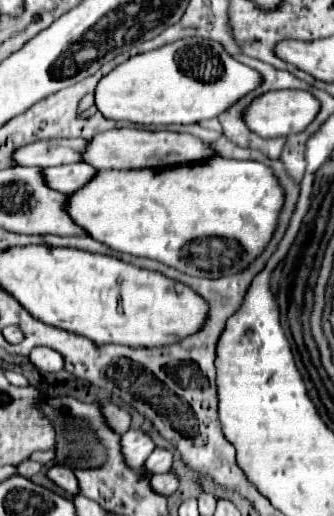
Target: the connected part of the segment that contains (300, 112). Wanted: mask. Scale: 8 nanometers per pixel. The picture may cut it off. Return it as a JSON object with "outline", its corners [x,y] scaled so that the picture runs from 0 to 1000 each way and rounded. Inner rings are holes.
{"outline":[[[814,174],[790,178],[784,186],[760,190],[731,209],[731,240],[784,267],[820,267],[820,264],[862,264],[880,256],[904,256],[952,221],[952,194],[910,174]]]}

